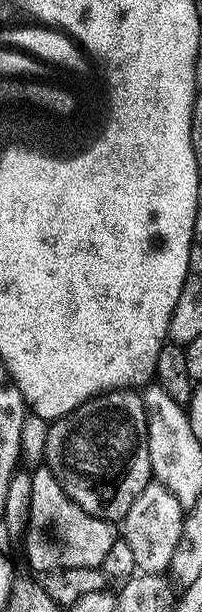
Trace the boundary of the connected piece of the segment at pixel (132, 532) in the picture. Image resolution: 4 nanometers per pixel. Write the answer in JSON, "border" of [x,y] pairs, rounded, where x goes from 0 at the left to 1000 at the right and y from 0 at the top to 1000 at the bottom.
{"border":[[[752,789],[718,796],[718,802],[698,802],[698,809],[678,809],[658,828],[639,828],[609,843],[599,877],[634,887],[668,925],[693,935],[812,938],[842,931],[856,904],[911,882],[911,843],[916,827],[876,822],[866,810],[812,792]]]}

